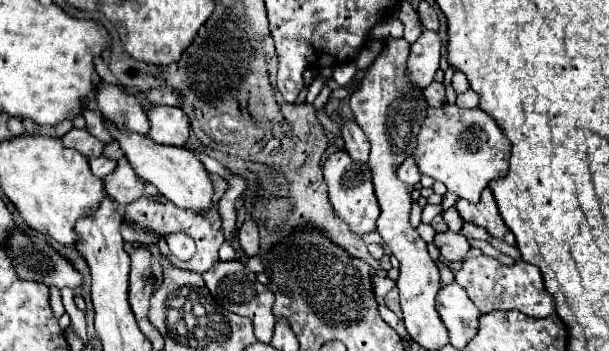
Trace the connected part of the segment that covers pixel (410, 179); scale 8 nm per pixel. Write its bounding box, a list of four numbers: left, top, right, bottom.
[397,157,421,185]

